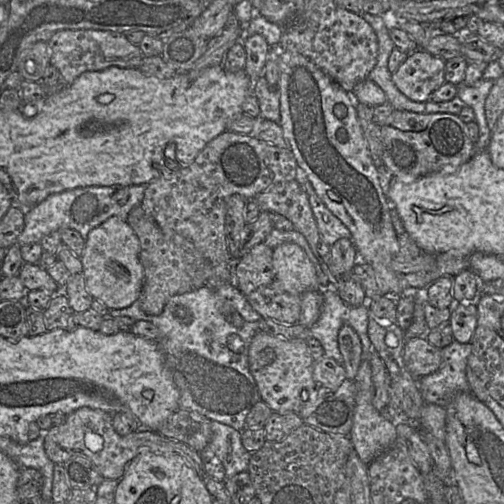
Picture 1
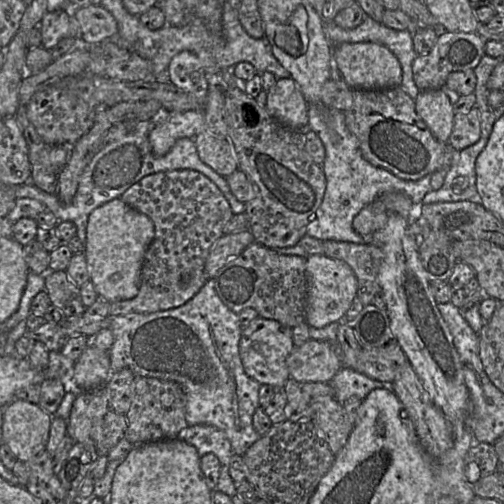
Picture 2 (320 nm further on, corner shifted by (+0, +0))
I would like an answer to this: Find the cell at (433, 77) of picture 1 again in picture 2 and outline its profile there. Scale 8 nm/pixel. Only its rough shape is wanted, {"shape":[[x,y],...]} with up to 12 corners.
{"shape":[[439,31],[417,55],[420,91],[442,88],[450,73],[474,69],[487,40],[476,32]]}

